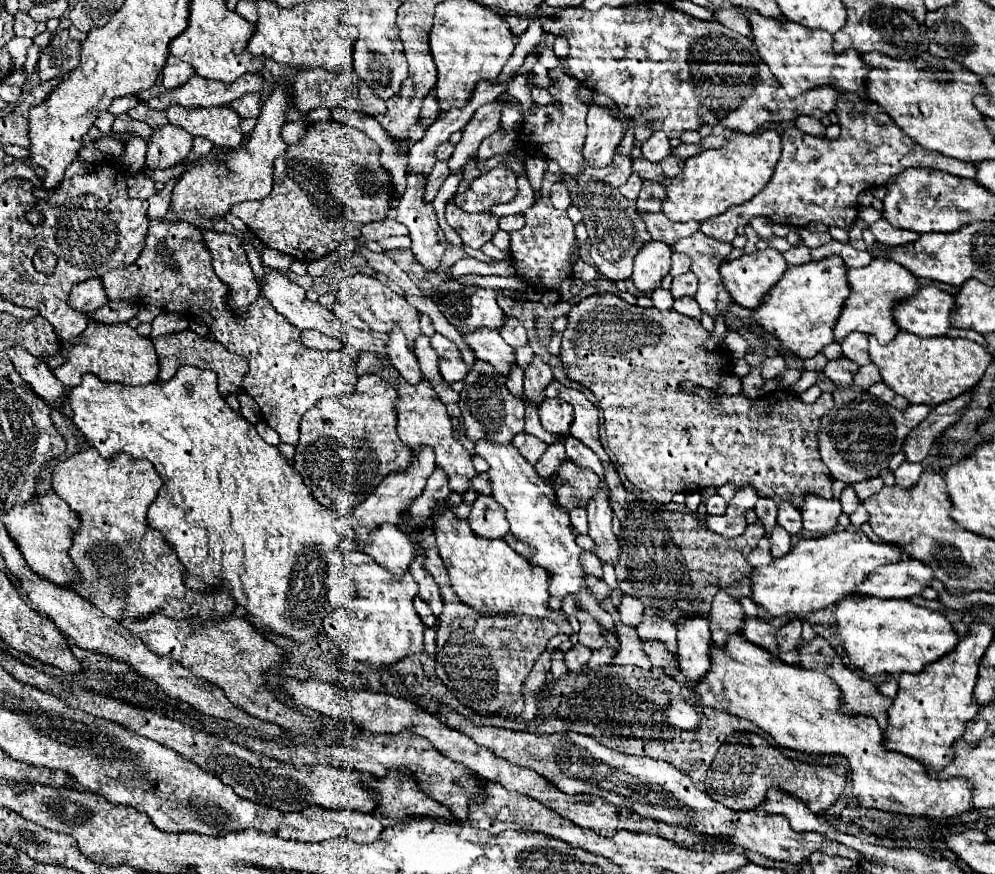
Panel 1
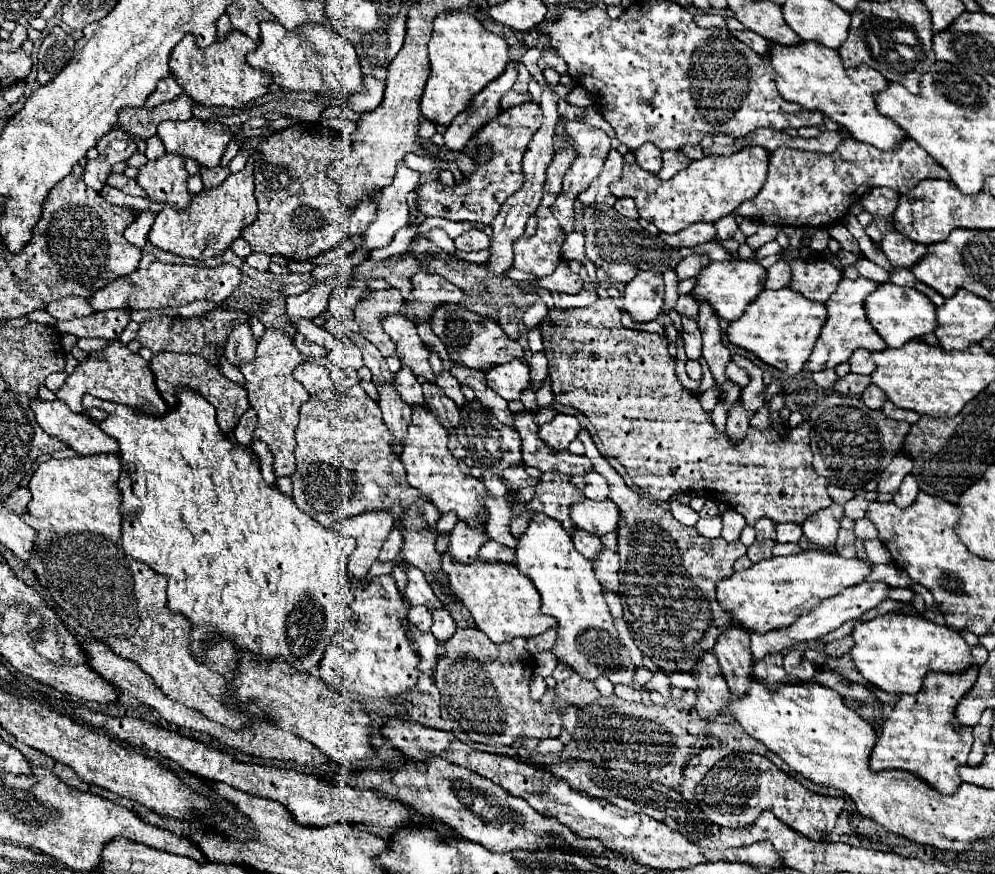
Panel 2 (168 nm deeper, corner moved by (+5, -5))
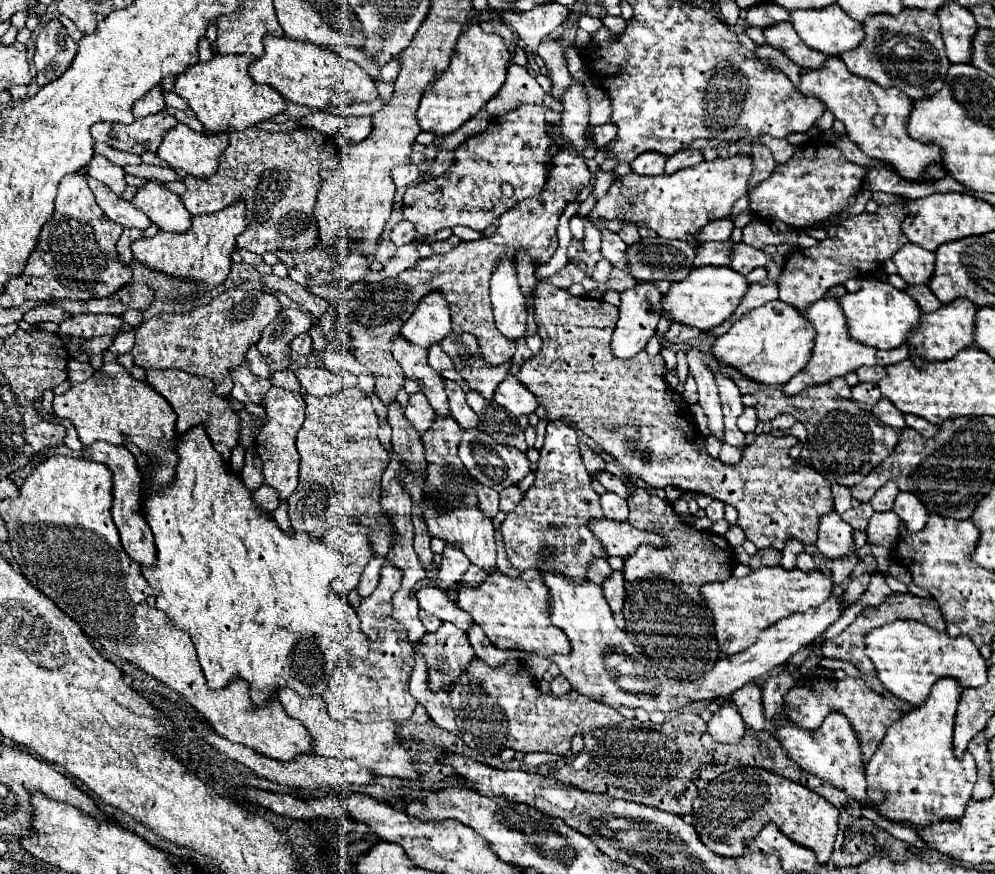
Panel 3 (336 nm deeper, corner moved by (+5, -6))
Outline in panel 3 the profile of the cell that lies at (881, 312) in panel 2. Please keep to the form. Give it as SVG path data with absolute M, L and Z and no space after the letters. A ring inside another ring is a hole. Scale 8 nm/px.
M863 278L863 286L859 292L839 296L839 306L847 316L847 328L851 332L851 338L877 350L893 350L905 344L911 328L915 328L921 318L917 302L907 292L901 292L891 284L879 282L875 278Z

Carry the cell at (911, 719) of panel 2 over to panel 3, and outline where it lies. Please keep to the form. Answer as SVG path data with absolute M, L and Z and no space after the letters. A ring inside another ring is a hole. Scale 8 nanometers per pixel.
M953 678L939 680L925 704L891 724L881 746L865 764L867 796L885 820L923 828L939 820L959 820L963 816L977 770L969 752L965 752L963 760L957 760L953 754L953 720L961 692L961 684L955 684Z

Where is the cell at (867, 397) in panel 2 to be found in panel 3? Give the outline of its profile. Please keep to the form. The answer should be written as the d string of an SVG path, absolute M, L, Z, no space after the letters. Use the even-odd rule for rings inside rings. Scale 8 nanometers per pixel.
M881 398L881 400L871 408L871 412L873 412L883 424L887 424L887 426L891 426L891 428L899 428L899 430L907 428L905 416L903 416L887 398Z

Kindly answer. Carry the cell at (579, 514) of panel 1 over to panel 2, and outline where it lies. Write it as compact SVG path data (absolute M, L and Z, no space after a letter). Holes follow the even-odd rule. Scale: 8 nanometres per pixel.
M575 527L573 531L573 543L575 543L575 549L591 561L601 551L601 539L597 535L587 535L587 531L581 531L579 527Z

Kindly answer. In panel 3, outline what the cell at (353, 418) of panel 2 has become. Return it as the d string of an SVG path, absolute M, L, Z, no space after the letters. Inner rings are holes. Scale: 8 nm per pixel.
M343 388L323 398L303 394L305 422L297 434L301 454L299 486L289 496L289 520L295 532L321 538L327 530L345 524L363 524L371 532L375 556L387 556L393 546L391 522L381 514L381 474L387 468L387 452L377 440L377 416L371 400L357 388Z

